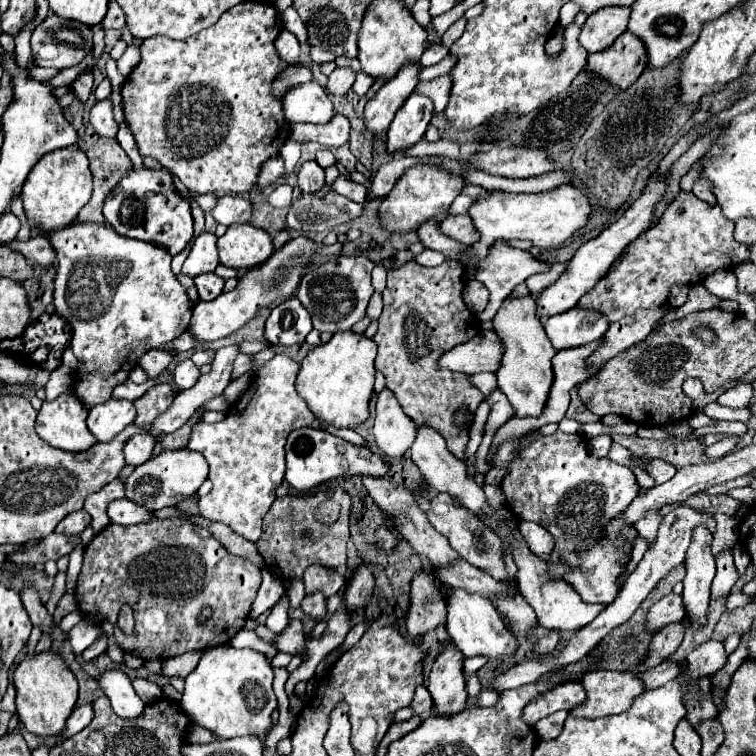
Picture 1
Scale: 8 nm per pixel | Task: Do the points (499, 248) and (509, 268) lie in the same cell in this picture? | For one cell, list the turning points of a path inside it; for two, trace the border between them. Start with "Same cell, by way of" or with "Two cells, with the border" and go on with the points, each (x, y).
Same cell, by way of (505, 257)

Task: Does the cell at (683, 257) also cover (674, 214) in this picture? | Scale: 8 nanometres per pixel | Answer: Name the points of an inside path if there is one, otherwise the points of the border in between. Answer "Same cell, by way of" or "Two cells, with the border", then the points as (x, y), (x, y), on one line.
Same cell, by way of (678, 236)

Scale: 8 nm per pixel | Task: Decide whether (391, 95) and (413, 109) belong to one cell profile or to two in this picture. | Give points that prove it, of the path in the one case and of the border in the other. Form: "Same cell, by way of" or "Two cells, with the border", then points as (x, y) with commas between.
Two cells, with the border (396, 114), (397, 111), (399, 111), (399, 109), (405, 104), (405, 101), (411, 96), (411, 93), (414, 92)

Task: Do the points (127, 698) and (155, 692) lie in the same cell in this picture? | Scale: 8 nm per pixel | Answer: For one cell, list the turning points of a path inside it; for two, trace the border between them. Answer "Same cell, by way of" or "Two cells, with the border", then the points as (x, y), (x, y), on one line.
Two cells, with the border (132, 678), (132, 684), (135, 688), (135, 691), (137, 692), (137, 695), (139, 695), (139, 697), (146, 704)

